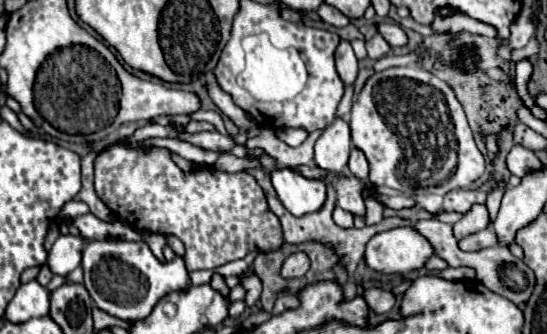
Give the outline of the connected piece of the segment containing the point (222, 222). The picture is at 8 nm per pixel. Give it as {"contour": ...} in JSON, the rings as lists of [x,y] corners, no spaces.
{"contour":[[[119,145],[103,151],[95,161],[95,191],[99,199],[113,213],[117,213],[121,221],[127,221],[133,227],[137,225],[139,231],[153,231],[161,235],[179,237],[187,249],[185,263],[189,271],[225,265],[229,261],[245,257],[253,249],[257,249],[259,253],[271,253],[281,249],[281,245],[285,243],[281,223],[277,215],[269,209],[267,197],[251,173],[223,173],[213,167],[199,167],[189,173],[183,173],[171,161],[171,153],[167,149],[151,147],[149,151],[135,151]]]}

